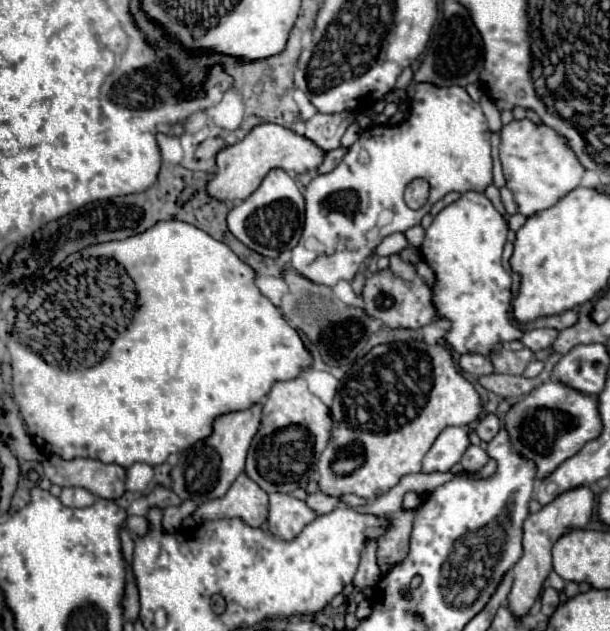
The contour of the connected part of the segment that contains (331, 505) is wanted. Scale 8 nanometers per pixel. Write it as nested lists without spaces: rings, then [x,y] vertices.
[[[316,492],[316,494],[310,494],[310,496],[306,498],[306,504],[308,504],[318,516],[322,516],[322,514],[332,512],[332,510],[340,504],[340,498],[332,498],[332,496],[326,496],[326,494]]]

